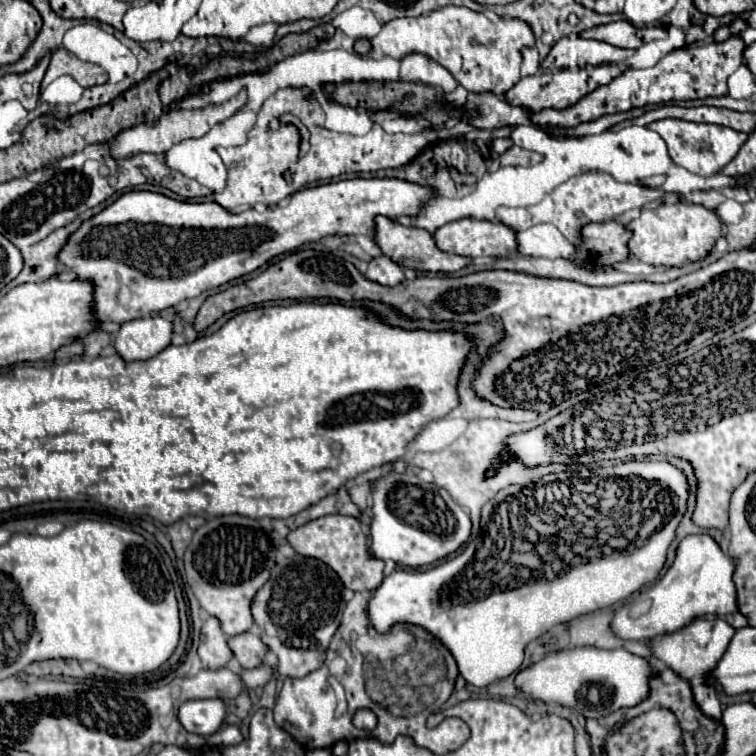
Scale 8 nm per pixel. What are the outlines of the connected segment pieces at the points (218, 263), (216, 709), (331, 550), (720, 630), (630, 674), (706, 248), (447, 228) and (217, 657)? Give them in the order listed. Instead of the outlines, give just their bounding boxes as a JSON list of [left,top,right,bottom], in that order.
[[57,179,435,323],[179,699,227,737],[287,515,383,591],[647,617,735,721],[515,647,655,717],[625,203,721,267],[433,219,517,257],[197,617,233,669]]

